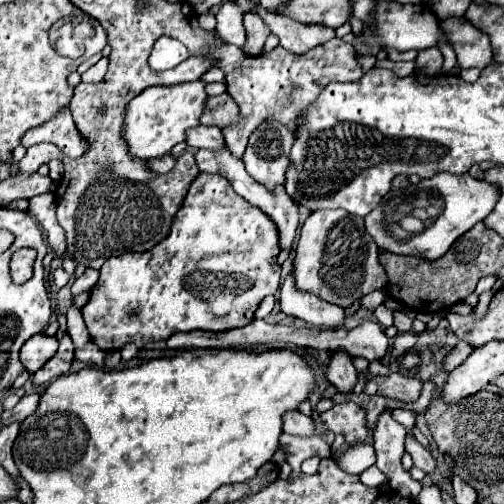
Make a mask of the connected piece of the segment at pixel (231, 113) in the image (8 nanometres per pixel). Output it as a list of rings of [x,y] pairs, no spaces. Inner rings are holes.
[[[225,92],[221,96],[211,96],[207,100],[205,112],[201,116],[201,124],[225,128],[237,122],[237,118],[239,118],[239,106],[233,104],[233,98],[229,98],[229,94]]]

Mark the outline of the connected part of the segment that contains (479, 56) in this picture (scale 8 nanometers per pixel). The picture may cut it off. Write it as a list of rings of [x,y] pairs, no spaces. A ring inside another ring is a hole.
[[[443,18],[441,30],[445,30],[447,40],[455,46],[457,62],[461,68],[479,68],[493,64],[493,48],[489,36],[473,26],[467,18]]]

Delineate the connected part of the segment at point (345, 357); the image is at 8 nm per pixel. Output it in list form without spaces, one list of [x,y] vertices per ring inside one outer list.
[[[345,350],[331,352],[331,362],[327,366],[327,378],[339,392],[351,392],[357,382],[357,370],[353,366],[353,358]]]

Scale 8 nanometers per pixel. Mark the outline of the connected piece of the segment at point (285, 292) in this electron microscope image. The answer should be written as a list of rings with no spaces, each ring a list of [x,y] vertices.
[[[293,270],[285,276],[279,304],[281,304],[281,312],[285,312],[287,316],[297,316],[313,326],[333,328],[333,326],[343,324],[343,318],[345,318],[343,308],[317,298],[317,294],[297,290]]]

